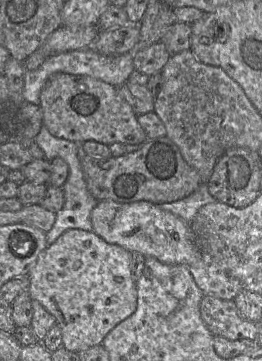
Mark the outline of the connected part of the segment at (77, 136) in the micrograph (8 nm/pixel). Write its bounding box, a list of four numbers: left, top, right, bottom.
[39,73,148,145]

